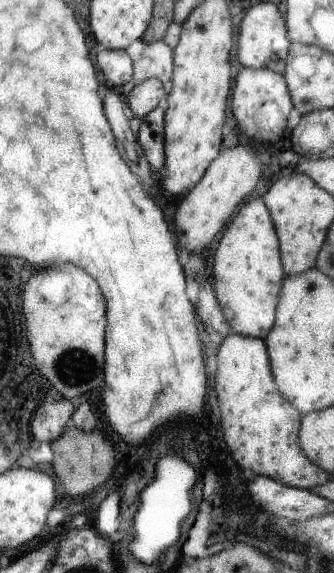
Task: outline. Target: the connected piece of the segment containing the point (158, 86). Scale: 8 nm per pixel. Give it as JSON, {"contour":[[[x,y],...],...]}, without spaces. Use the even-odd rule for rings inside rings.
{"contour":[[[150,78],[136,84],[126,101],[133,114],[139,118],[144,118],[160,104],[164,104],[162,98],[166,98],[164,82],[157,78]]]}

